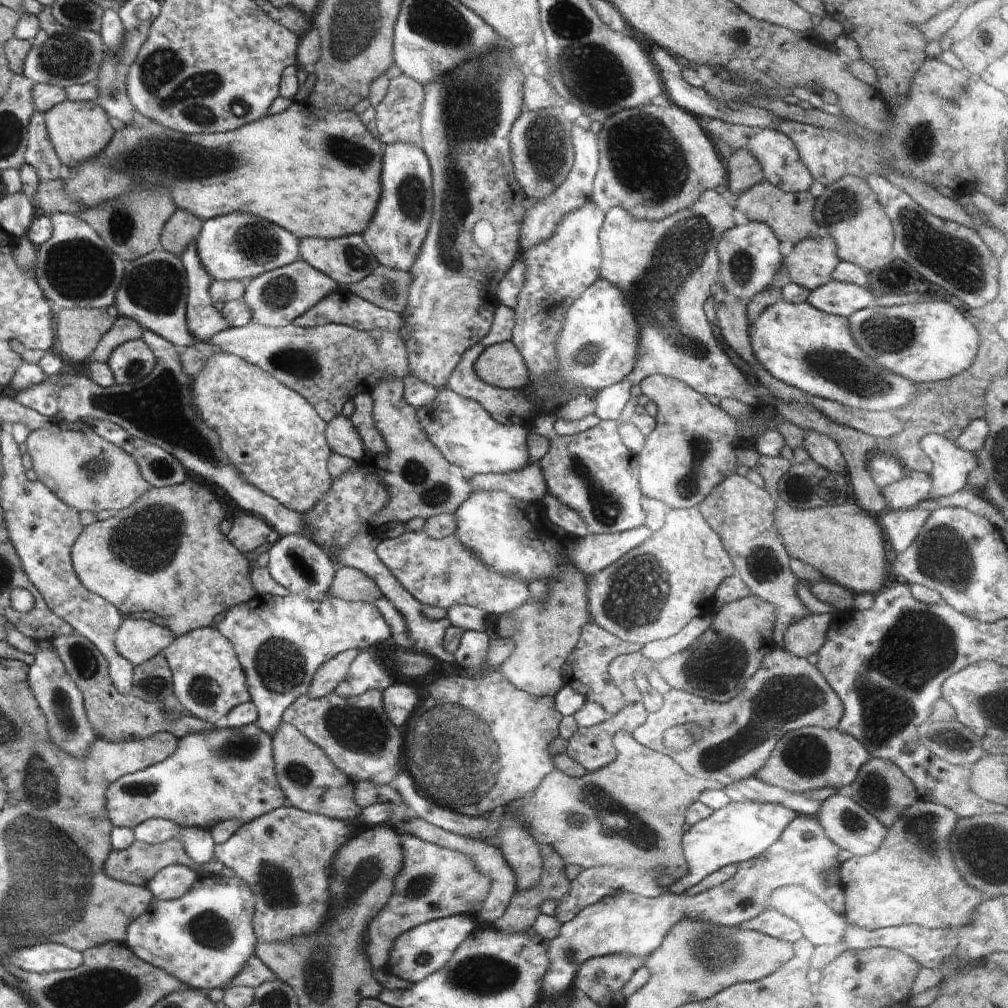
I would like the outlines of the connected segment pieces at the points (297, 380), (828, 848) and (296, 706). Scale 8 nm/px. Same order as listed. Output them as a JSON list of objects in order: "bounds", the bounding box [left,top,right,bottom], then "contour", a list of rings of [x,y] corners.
[{"bounds":[205,321,409,423],"contour":[[[250,321],[246,326],[214,333],[212,338],[208,338],[205,342],[216,344],[224,353],[242,357],[250,364],[258,366],[260,370],[278,378],[284,386],[303,396],[326,423],[340,415],[344,403],[351,401],[358,393],[373,394],[375,387],[382,380],[388,380],[388,378],[404,380],[409,372],[406,344],[398,332],[390,330],[364,332],[338,323],[308,328],[300,327],[292,322],[286,323],[286,326],[267,327]]]},{"bounds":[542,814,844,998],"contour":[[[797,814],[796,818],[782,830],[782,834],[780,834],[780,838],[768,848],[759,854],[757,858],[753,858],[741,863],[738,863],[738,870],[736,870],[736,874],[732,876],[732,878],[728,878],[724,884],[720,884],[706,892],[694,895],[694,896],[682,896],[678,893],[673,893],[671,890],[668,894],[663,894],[662,896],[657,897],[645,897],[645,896],[636,896],[636,894],[622,894],[622,896],[618,896],[618,898],[609,898],[605,897],[601,899],[599,902],[594,902],[594,904],[587,906],[584,910],[581,910],[572,920],[568,922],[562,923],[560,928],[560,933],[556,938],[548,940],[548,958],[550,958],[550,966],[548,966],[548,972],[546,972],[546,976],[542,978],[542,992],[544,992],[543,998],[556,998],[556,996],[562,996],[562,994],[566,994],[568,992],[568,988],[572,986],[572,980],[574,980],[574,976],[576,976],[576,972],[578,972],[578,968],[586,962],[586,960],[590,960],[590,958],[598,958],[602,956],[618,956],[618,954],[624,954],[624,956],[649,956],[650,953],[660,946],[662,939],[668,932],[672,929],[672,926],[678,926],[682,920],[712,920],[712,922],[716,922],[716,924],[724,924],[724,926],[728,927],[738,927],[744,924],[744,922],[748,922],[758,916],[758,914],[764,912],[764,910],[770,907],[770,896],[772,896],[774,890],[778,890],[788,886],[794,885],[803,885],[810,886],[810,889],[814,890],[814,886],[816,886],[816,894],[818,892],[822,892],[824,896],[820,896],[820,898],[826,898],[828,896],[828,902],[830,902],[830,906],[834,906],[834,910],[842,910],[842,906],[844,906],[844,892],[842,892],[842,888],[836,884],[836,882],[828,882],[828,878],[830,878],[830,872],[834,872],[834,870],[838,870],[838,846],[834,844],[834,842],[830,842],[828,838],[826,838],[826,833],[822,828],[822,825],[818,822],[817,817],[806,816],[806,814]]]},{"bounds":[281,689,404,784],"contour":[[[372,689],[358,696],[346,697],[332,692],[320,698],[310,698],[306,693],[284,711],[281,724],[284,722],[319,746],[347,777],[388,784],[398,774],[400,738],[403,740],[404,734],[398,736],[398,730],[386,716],[383,691]]]}]

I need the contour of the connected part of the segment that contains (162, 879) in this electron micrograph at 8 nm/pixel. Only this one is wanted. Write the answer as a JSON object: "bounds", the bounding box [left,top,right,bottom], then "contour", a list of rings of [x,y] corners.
{"bounds":[147,864,199,900],"contour":[[[172,864],[162,868],[147,887],[152,891],[153,898],[158,900],[176,900],[182,898],[190,886],[198,880],[199,874],[192,868]]]}

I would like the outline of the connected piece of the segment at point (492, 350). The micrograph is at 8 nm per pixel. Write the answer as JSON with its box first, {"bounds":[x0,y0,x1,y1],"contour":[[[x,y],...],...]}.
{"bounds":[474,340,529,390],"contour":[[[511,340],[485,347],[474,370],[486,384],[506,390],[522,389],[529,381],[525,360]]]}

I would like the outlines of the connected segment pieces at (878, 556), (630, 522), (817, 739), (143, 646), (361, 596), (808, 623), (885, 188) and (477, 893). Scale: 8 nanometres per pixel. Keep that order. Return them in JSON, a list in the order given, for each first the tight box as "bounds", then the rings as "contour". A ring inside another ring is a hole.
[{"bounds":[756,454,886,595],"contour":[[[780,454],[775,457],[762,455],[756,465],[758,474],[764,480],[765,489],[774,499],[776,505],[774,511],[774,527],[776,527],[780,538],[782,538],[788,556],[791,559],[798,559],[810,566],[814,566],[814,568],[818,568],[826,578],[830,578],[832,582],[836,582],[836,584],[843,586],[854,594],[875,595],[880,590],[884,590],[882,584],[886,580],[886,568],[884,568],[884,560],[882,560],[883,533],[882,528],[878,526],[877,519],[874,517],[868,518],[868,514],[864,514],[858,506],[852,506],[852,504],[819,507],[806,506],[806,508],[794,506],[794,502],[806,502],[791,498],[787,492],[788,478],[786,476],[792,476],[792,474],[788,473],[790,473],[794,464],[797,464],[797,462],[787,459],[784,455]]]},{"bounds":[538,419,645,535],"contour":[[[606,419],[571,437],[556,435],[548,452],[538,461],[546,478],[547,492],[582,518],[588,535],[614,534],[645,524],[641,506],[643,494],[638,486],[638,462],[624,448],[618,423]]]},{"bounds":[754,727,872,793],"contour":[[[802,727],[787,732],[774,747],[770,758],[766,764],[754,774],[756,778],[766,782],[766,784],[783,788],[791,793],[800,793],[807,790],[818,788],[836,788],[843,792],[844,788],[850,786],[850,783],[856,778],[862,765],[872,756],[869,750],[860,744],[854,736],[836,729],[821,729],[820,727]]]},{"bounds":[114,616,175,665],"contour":[[[125,616],[122,626],[114,634],[114,646],[120,656],[132,665],[139,665],[161,655],[175,638],[170,628]]]},{"bounds":[328,566,383,603],"contour":[[[350,566],[337,568],[328,594],[346,601],[372,603],[383,596],[382,591],[378,590],[378,586],[371,578],[356,568],[350,568]]]},{"bounds":[784,613,830,658],"contour":[[[812,613],[810,616],[804,616],[802,620],[798,620],[796,624],[788,624],[784,633],[784,649],[797,657],[808,658],[808,656],[816,654],[826,642],[828,626],[830,626],[830,616],[828,614]]]},{"bounds":[868,174,998,308],"contour":[[[878,174],[868,178],[870,188],[876,192],[878,202],[884,206],[888,218],[892,220],[896,240],[894,252],[896,258],[908,262],[918,270],[926,280],[942,286],[968,308],[982,308],[998,296],[998,256],[986,246],[986,242],[970,228],[960,226],[958,222],[946,222],[932,214],[926,214],[906,192],[894,188],[888,180]]]},{"bounds":[366,834,490,968],"contour":[[[397,834],[404,854],[402,870],[394,880],[394,890],[386,906],[376,914],[366,928],[366,956],[372,968],[382,968],[388,962],[394,940],[418,924],[450,917],[457,914],[469,915],[474,904],[482,902],[490,890],[490,880],[482,876],[472,860],[460,852],[452,852],[430,842],[418,840],[411,834]],[[476,882],[478,886],[472,886]]]}]

